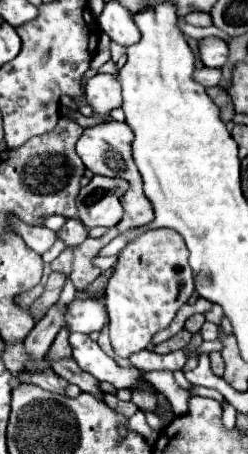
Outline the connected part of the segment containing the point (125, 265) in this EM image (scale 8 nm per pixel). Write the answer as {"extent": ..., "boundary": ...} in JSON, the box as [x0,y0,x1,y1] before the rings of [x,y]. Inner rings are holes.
{"extent":[106,229,194,357],"boundary":[[[146,229],[118,253],[106,285],[106,309],[110,317],[110,341],[120,357],[144,349],[152,337],[166,329],[178,309],[194,293],[188,249],[174,229]]]}

